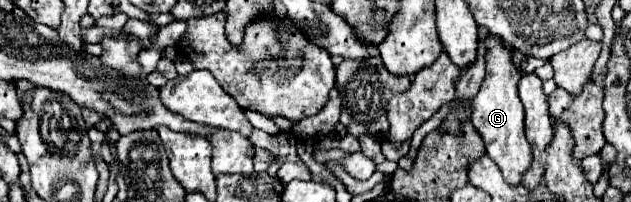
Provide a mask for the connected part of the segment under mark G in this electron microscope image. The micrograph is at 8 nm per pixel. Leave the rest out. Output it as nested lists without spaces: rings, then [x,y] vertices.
[[[489,37],[487,39],[487,77],[483,81],[481,91],[471,101],[471,123],[481,133],[487,155],[499,165],[503,177],[507,183],[517,185],[521,183],[521,175],[527,171],[531,163],[531,147],[523,133],[523,105],[517,95],[517,83],[521,79],[521,73],[511,63],[511,51],[503,47],[501,39]]]

